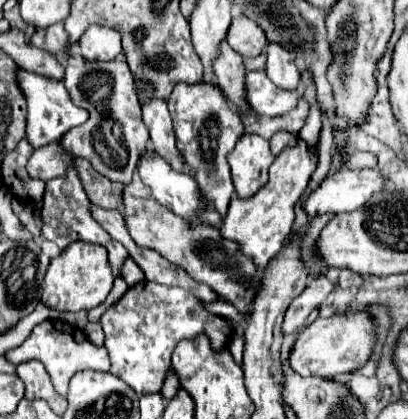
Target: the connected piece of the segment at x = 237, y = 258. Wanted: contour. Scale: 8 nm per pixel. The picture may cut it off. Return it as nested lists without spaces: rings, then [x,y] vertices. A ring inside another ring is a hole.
[[[123,192],[123,216],[131,238],[139,246],[157,250],[169,262],[185,268],[193,280],[213,286],[221,298],[231,302],[241,312],[247,310],[247,304],[261,286],[261,274],[253,270],[253,262],[237,250],[235,242],[221,238],[219,230],[212,226],[189,226],[189,222],[183,222],[183,218],[153,198],[133,198],[127,192]]]

